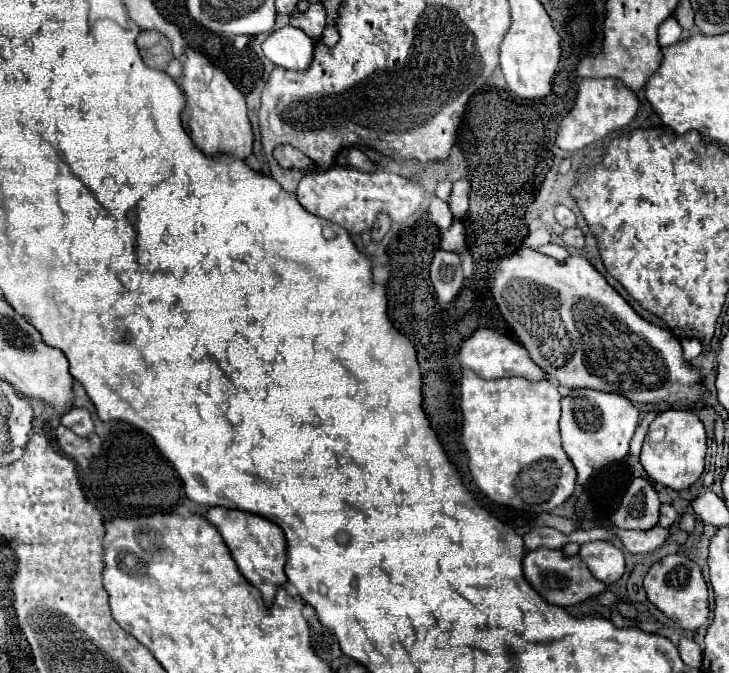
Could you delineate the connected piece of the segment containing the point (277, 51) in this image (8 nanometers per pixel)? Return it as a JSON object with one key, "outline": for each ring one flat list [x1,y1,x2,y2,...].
{"outline":[[285,25,275,29,263,41,263,53,279,67,301,71,307,69,313,59,313,39,307,37,301,29]]}

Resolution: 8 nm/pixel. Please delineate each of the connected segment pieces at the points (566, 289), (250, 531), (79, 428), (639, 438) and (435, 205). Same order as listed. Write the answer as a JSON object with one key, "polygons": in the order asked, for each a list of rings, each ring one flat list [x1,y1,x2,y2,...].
{"polygons":[[[533,249,517,251,505,257,499,269,491,275,489,291,503,319,511,325,519,343,529,351,529,357,559,385,569,389,617,393,627,397,631,403,677,403,683,399,695,403,703,401,703,395,707,395,699,371,683,359,679,341,669,331,641,319,583,255,571,255,565,261,557,261]],[[211,507,207,513,207,519,219,529,239,571,253,587,257,587,261,591,265,605,269,607,275,599,277,589,283,587,287,581,287,577,285,577,287,541,285,541,283,531,275,523,271,523,259,515,251,515,251,513,243,513,243,511,227,509,227,507]],[[73,407,67,413,61,415,61,425,69,427,71,431,75,431,81,437,87,437,93,433,93,421,87,409,83,407]],[[657,409,651,410,646,414,639,426,636,428,636,431,630,443,630,454,637,459,640,456,642,444,648,432,649,425,655,419,658,413,659,411]],[[433,197,433,199,431,199,429,217,431,217,431,221,433,221,437,227,441,227,441,229,447,229,447,227,453,223,453,215,451,215,451,211,449,211,449,205,447,205,443,199,439,199,439,197]]]}

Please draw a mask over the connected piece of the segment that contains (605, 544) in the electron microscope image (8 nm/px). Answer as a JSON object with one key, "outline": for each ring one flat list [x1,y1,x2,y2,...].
{"outline":[[591,541,583,543,579,557,587,563,591,573,605,585,617,583,625,573,623,551,609,541]]}

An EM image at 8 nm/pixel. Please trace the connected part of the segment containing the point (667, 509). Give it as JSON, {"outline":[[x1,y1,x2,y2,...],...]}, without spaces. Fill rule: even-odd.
{"outline":[[661,505,661,519,659,519,659,525,661,527,671,527,675,521,677,521,677,511,673,509,673,505]]}

